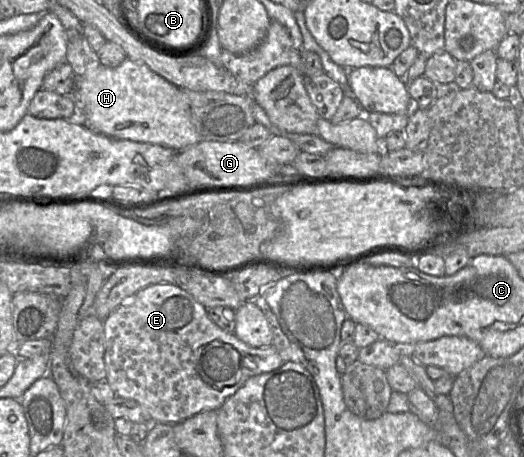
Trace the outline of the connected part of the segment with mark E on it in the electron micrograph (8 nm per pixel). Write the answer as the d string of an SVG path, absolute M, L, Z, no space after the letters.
M156 284L148 286L140 291L138 291L135 296L132 296L129 298L129 300L124 301L123 305L120 305L118 308L116 308L106 319L103 320L104 322L104 332L105 332L105 355L104 355L104 362L106 367L106 381L111 386L111 388L114 390L116 396L121 398L127 398L132 399L138 402L143 408L145 408L148 413L150 414L152 420L154 421L152 424L157 423L163 423L163 424L177 424L180 423L196 414L200 414L202 412L206 411L212 411L212 410L218 410L224 402L232 395L236 393L236 391L241 388L245 382L252 376L256 376L262 373L267 373L274 371L278 368L280 368L283 365L283 360L280 357L279 353L273 346L268 347L261 347L261 348L254 348L248 346L246 343L241 341L235 333L228 333L222 330L220 327L218 327L208 316L207 308L204 307L202 304L200 304L189 292L187 292L185 289L181 288L178 285L175 284Z

